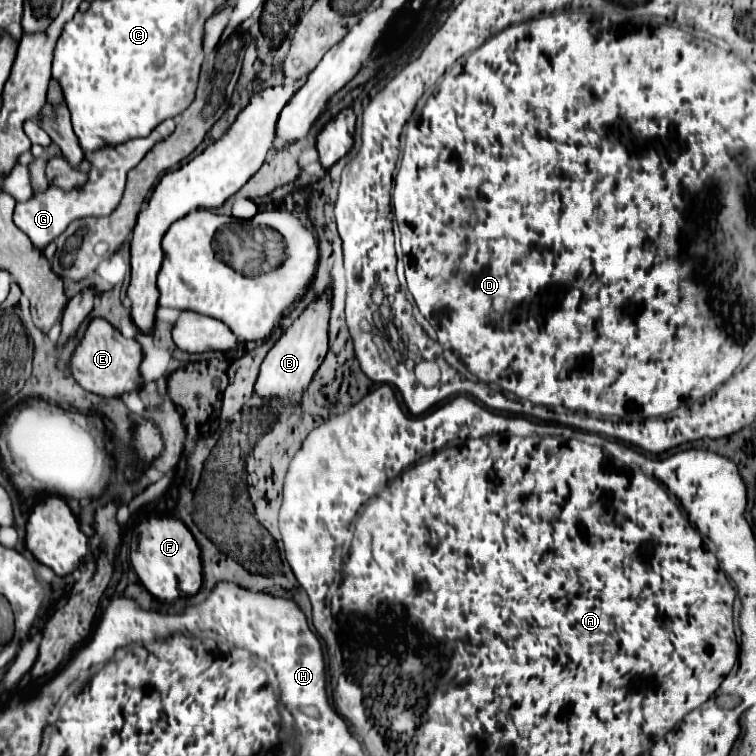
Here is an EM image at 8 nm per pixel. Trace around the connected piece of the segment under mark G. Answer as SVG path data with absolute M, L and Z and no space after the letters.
M166 119L148 137L132 139L132 141L126 141L126 143L120 143L114 147L104 147L96 153L86 153L86 159L92 163L92 171L90 171L88 183L82 187L82 191L74 189L72 193L66 193L58 187L48 187L42 195L34 195L26 203L16 203L16 209L14 209L16 227L28 235L34 249L44 251L44 247L48 243L52 243L74 219L82 219L88 215L98 217L98 215L112 213L122 197L126 173L142 161L144 153L148 153L148 149L152 149L152 145L164 141L164 137L168 137L168 133L172 133L174 127L176 127L174 119Z

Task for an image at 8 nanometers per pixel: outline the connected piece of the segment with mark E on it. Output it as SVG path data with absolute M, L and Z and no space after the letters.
M94 319L88 329L84 339L80 341L70 369L74 379L90 393L100 395L100 397L122 397L132 391L140 391L144 387L144 379L140 375L140 365L142 365L144 353L138 341L126 339L116 331L108 321L104 319Z

